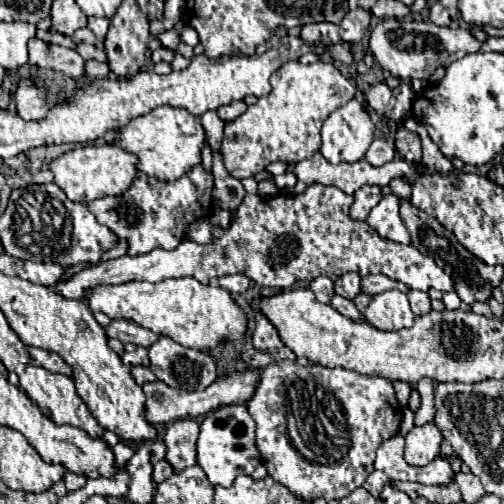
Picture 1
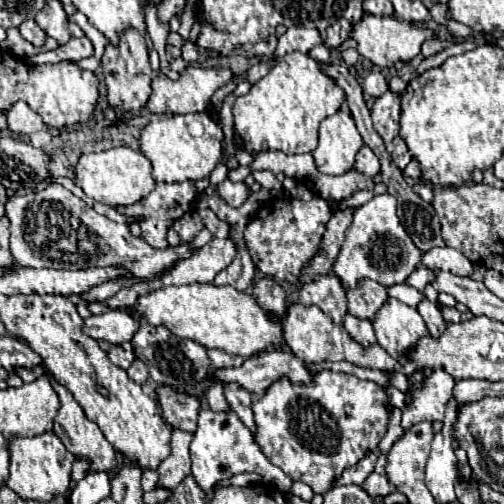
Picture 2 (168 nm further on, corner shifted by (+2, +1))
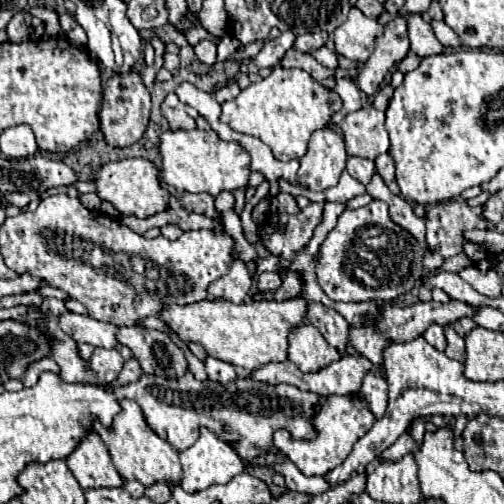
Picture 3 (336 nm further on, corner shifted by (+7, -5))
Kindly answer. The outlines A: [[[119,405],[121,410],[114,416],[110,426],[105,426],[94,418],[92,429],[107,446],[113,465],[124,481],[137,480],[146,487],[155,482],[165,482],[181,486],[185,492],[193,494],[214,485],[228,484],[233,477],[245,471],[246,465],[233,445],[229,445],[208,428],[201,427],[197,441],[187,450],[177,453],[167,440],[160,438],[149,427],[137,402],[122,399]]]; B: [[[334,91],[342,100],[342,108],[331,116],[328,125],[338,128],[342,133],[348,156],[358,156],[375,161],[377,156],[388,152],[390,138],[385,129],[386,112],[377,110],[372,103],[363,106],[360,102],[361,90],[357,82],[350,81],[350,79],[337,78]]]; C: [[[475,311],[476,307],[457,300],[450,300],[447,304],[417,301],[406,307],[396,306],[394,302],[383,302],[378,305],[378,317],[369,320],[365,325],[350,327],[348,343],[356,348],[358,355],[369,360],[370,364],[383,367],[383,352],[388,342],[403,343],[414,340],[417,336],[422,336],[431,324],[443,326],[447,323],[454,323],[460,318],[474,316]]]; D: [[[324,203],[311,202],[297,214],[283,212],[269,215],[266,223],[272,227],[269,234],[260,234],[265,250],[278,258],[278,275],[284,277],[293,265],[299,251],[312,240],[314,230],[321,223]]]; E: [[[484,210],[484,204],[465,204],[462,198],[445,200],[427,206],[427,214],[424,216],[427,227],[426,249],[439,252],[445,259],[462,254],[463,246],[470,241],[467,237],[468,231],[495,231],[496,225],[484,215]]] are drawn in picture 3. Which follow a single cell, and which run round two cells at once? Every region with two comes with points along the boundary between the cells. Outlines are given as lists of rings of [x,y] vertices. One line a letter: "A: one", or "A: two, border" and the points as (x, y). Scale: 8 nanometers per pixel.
A: two, border (179, 453), (181, 477), (178, 485)
B: two, border (362, 106), (348, 113), (340, 121), (338, 127)
C: one
D: one
E: one

